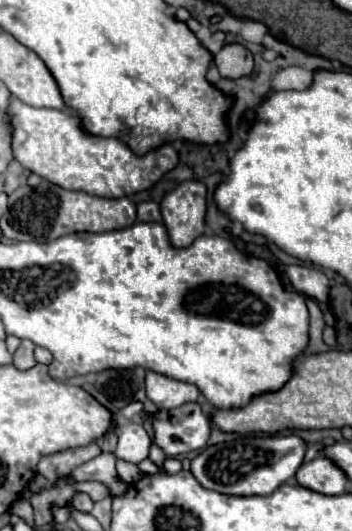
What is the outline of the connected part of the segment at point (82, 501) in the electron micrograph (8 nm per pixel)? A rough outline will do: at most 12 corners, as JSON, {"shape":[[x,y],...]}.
{"shape":[[77,493],[73,499],[75,509],[89,513],[93,501],[87,493]]}

